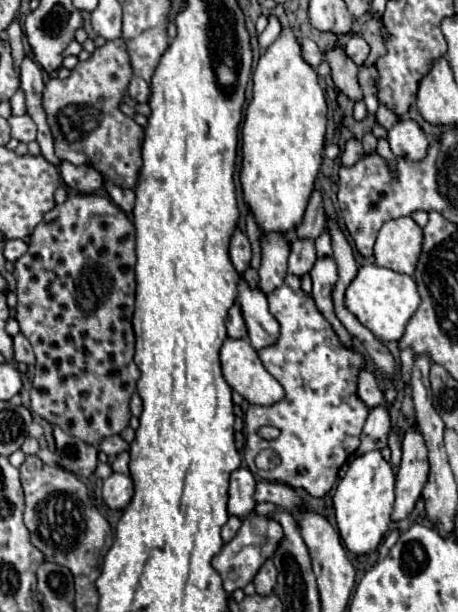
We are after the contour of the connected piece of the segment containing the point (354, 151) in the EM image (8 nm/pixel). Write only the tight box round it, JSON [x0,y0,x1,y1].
[341,139,363,167]

